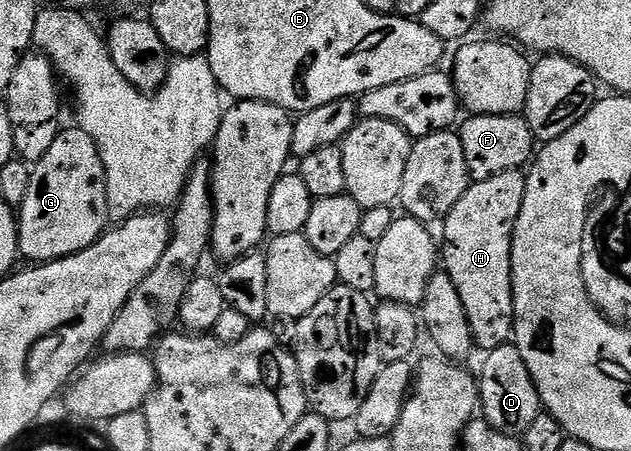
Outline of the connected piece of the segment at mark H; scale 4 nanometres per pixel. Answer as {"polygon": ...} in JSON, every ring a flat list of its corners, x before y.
{"polygon":[[521,170,496,173,496,177,488,177,479,183,471,182,464,197,460,197,460,201,456,201,456,205,452,205,446,214,446,232,440,235,441,266,445,275,452,277,452,285,456,285,456,290,460,293,464,313,468,313,468,325,472,329,475,348,483,352,511,342,514,333,514,286,510,258,514,226,520,217,520,205,524,205,525,192,526,175]]}

